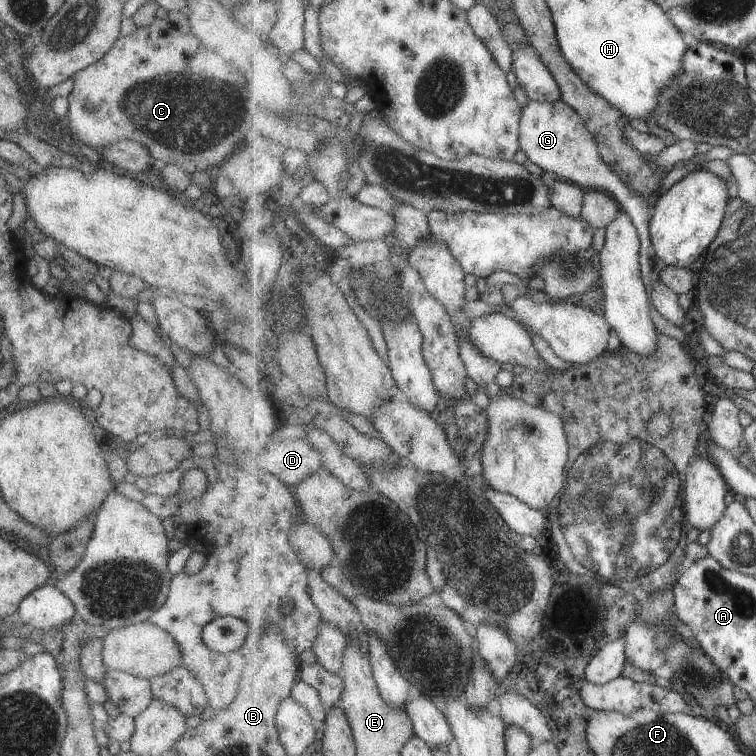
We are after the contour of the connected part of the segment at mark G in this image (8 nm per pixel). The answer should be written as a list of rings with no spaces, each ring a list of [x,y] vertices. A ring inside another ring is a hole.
[[[528,99],[525,107],[522,108],[521,115],[521,149],[527,158],[539,166],[544,172],[553,173],[556,177],[567,178],[572,183],[577,183],[584,189],[602,190],[611,193],[621,204],[625,212],[629,213],[641,237],[641,260],[644,280],[652,286],[653,271],[650,267],[653,265],[655,256],[655,246],[650,233],[650,222],[654,211],[654,206],[663,193],[667,192],[673,184],[683,180],[687,174],[701,170],[702,162],[677,164],[672,171],[667,173],[664,183],[661,184],[661,192],[655,196],[639,196],[635,194],[624,180],[604,160],[600,151],[600,145],[596,137],[589,132],[588,125],[583,118],[573,110],[566,102],[561,99],[551,102],[535,102]]]

